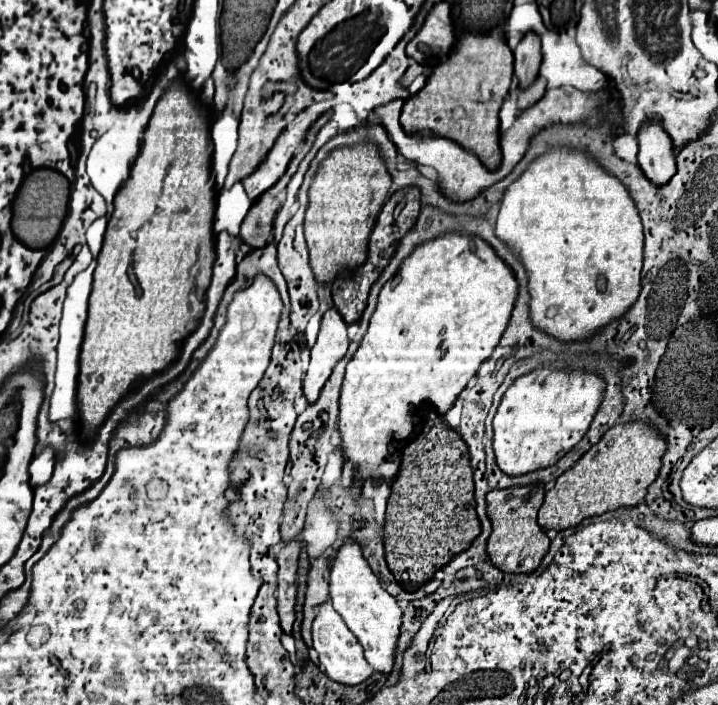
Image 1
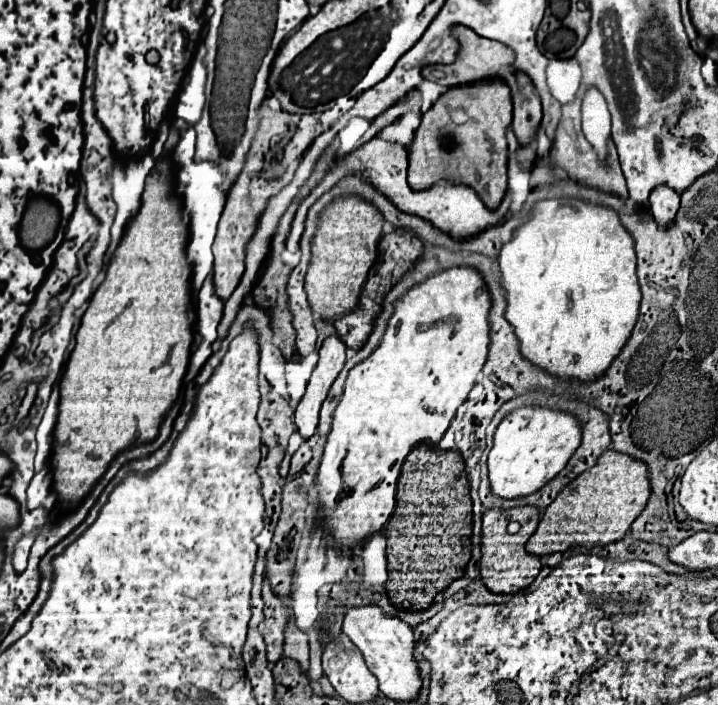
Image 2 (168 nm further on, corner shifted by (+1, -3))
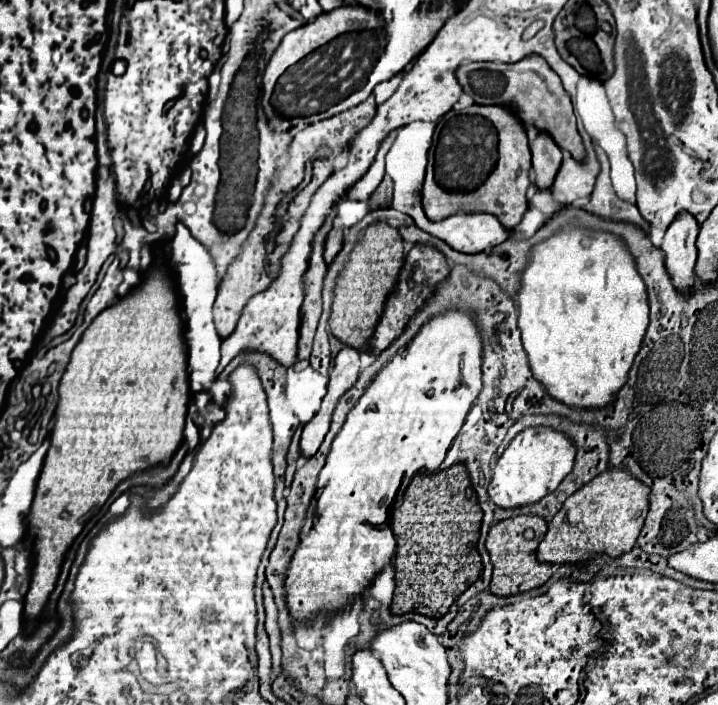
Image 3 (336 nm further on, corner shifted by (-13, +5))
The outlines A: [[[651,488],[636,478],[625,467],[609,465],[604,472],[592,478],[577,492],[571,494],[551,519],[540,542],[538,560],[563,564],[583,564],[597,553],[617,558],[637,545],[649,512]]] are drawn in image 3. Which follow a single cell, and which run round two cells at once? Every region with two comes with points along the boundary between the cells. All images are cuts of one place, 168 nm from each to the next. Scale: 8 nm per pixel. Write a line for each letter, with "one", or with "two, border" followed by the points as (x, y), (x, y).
A: one

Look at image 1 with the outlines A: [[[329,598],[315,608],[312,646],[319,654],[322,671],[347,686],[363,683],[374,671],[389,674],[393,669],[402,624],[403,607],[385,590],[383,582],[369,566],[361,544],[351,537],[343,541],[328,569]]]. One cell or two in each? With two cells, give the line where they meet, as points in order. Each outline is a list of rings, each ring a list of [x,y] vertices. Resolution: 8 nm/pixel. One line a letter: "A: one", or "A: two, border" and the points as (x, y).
A: two, border (329, 597), (332, 608), (358, 640), (362, 646), (366, 662), (374, 670)

